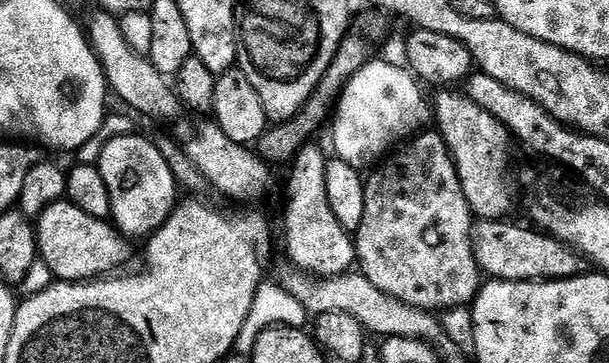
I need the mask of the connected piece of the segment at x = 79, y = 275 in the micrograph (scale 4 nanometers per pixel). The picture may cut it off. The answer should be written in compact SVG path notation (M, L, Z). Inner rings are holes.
M67 199L55 201L50 207L46 207L46 211L38 218L39 260L48 264L53 278L64 283L87 283L105 275L115 274L119 270L116 268L126 264L132 257L132 249L128 244L130 244L129 238L121 233L115 224L109 223L102 217L86 215L86 211L82 211Z

